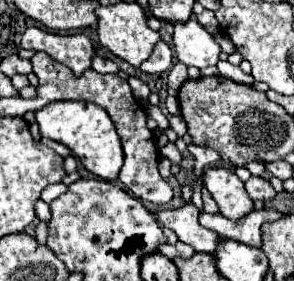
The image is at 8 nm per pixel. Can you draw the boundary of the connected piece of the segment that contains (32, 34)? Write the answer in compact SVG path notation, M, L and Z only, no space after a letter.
M28 28L22 34L22 48L30 48L36 52L46 52L54 60L68 66L76 76L80 76L84 70L92 64L92 42L84 34L52 34L40 28Z

